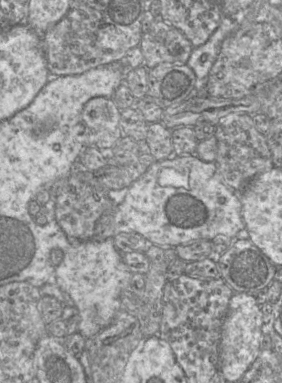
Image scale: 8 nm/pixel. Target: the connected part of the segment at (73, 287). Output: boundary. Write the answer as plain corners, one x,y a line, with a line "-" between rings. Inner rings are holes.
95,239
82,241
67,249
60,247
63,251
63,260
55,268
53,283
55,283
65,294
67,294
80,316
77,332
87,341
93,339
104,328
109,326
117,313
122,309
120,294
123,290
129,289
133,273
128,269
122,260
122,253
115,247
113,239
96,241

